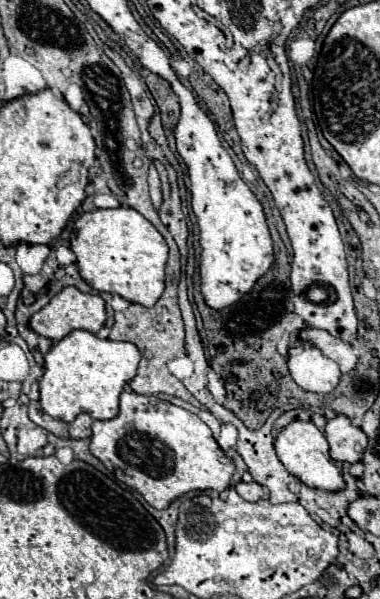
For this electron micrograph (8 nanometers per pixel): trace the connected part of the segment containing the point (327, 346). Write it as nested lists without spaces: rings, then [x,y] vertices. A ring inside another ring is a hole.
[[[302,328],[300,330],[300,340],[316,346],[324,356],[334,360],[340,366],[340,372],[350,372],[356,366],[356,352],[350,344],[342,342],[340,338],[330,336],[326,330],[318,328]]]

